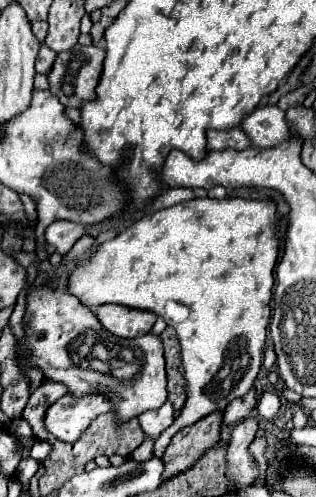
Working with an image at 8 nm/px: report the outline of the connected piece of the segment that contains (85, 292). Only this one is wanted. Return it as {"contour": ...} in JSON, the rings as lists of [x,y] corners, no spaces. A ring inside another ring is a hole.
{"contour":[[[195,198],[177,206],[143,216],[129,228],[121,230],[113,240],[103,242],[85,262],[77,264],[69,274],[67,290],[87,308],[103,304],[121,304],[135,310],[149,310],[175,328],[181,344],[181,360],[185,368],[187,400],[173,424],[161,433],[154,444],[154,456],[162,457],[171,438],[185,426],[223,410],[231,400],[241,398],[261,368],[265,334],[271,318],[273,268],[277,262],[277,210],[269,200],[243,198]],[[171,306],[187,308],[187,314],[173,314]]]}

